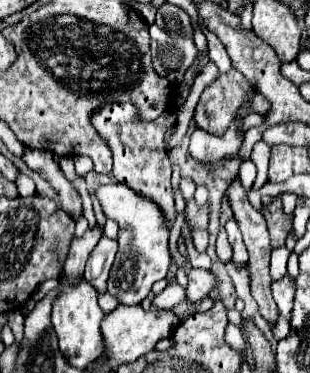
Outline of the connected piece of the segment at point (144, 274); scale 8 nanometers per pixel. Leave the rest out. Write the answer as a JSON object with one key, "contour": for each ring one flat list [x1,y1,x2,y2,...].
{"contour":[[123,183,99,187,97,199,103,207,105,217,119,223,119,237,117,237,119,251,111,267,107,291,113,297,117,297,121,305,139,305,151,293,151,285,159,279,165,279,171,267,171,255,167,249,169,241,167,219,155,201,131,191]]}

